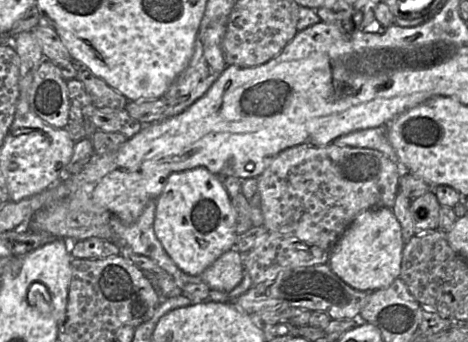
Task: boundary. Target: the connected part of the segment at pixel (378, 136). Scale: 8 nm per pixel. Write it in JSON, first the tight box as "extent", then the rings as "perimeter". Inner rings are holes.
{"extent":[332,125,399,164],"perimeter":[[[388,125],[353,131],[334,139],[332,143],[340,147],[375,149],[385,154],[395,164],[399,164],[399,157],[389,141]]]}

